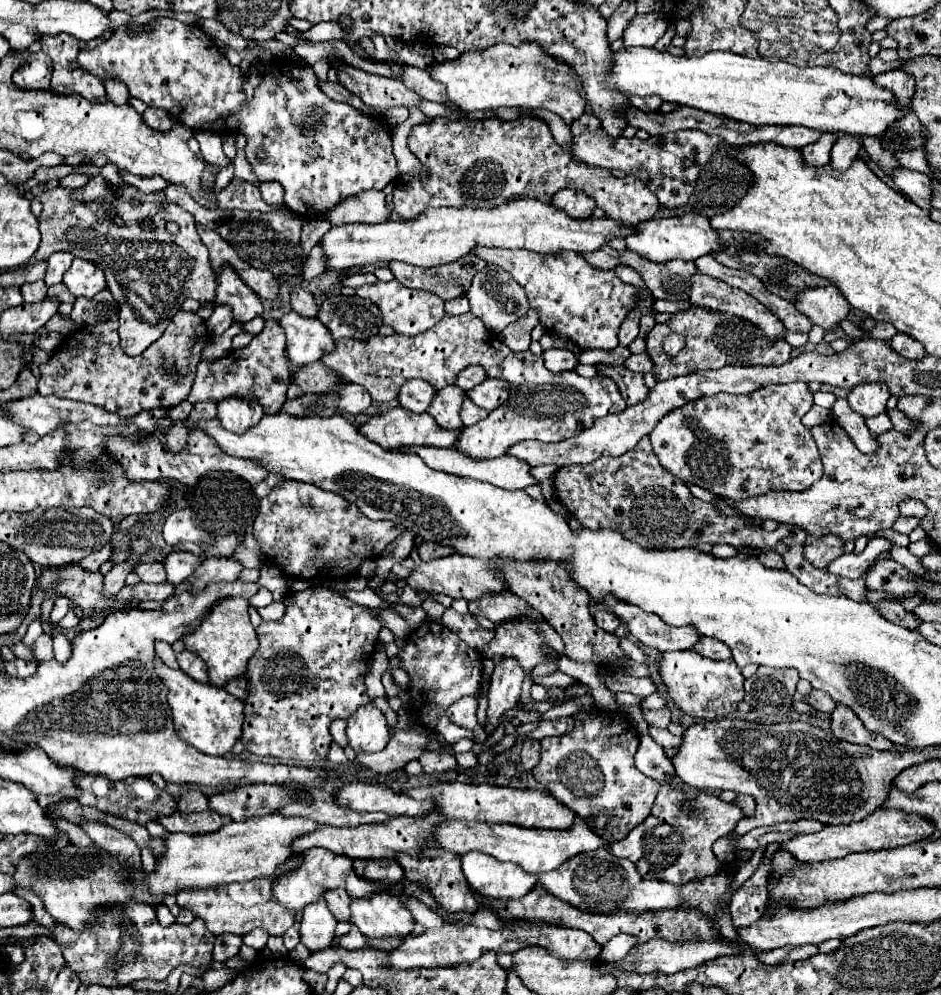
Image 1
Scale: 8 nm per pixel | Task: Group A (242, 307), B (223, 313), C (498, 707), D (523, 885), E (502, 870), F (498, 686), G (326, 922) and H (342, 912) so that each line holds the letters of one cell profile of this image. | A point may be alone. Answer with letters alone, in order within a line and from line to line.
A
B
C F
D E
G
H

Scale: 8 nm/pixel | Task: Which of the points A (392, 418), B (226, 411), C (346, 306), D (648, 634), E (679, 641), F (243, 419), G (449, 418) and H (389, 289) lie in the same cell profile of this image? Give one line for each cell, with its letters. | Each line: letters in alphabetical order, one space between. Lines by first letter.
A
B F
C
D E
G
H

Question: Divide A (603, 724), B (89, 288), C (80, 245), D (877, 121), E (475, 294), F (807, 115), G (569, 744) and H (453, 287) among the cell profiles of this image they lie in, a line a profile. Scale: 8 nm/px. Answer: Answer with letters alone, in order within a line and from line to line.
A G
B
C
D F
E
H

